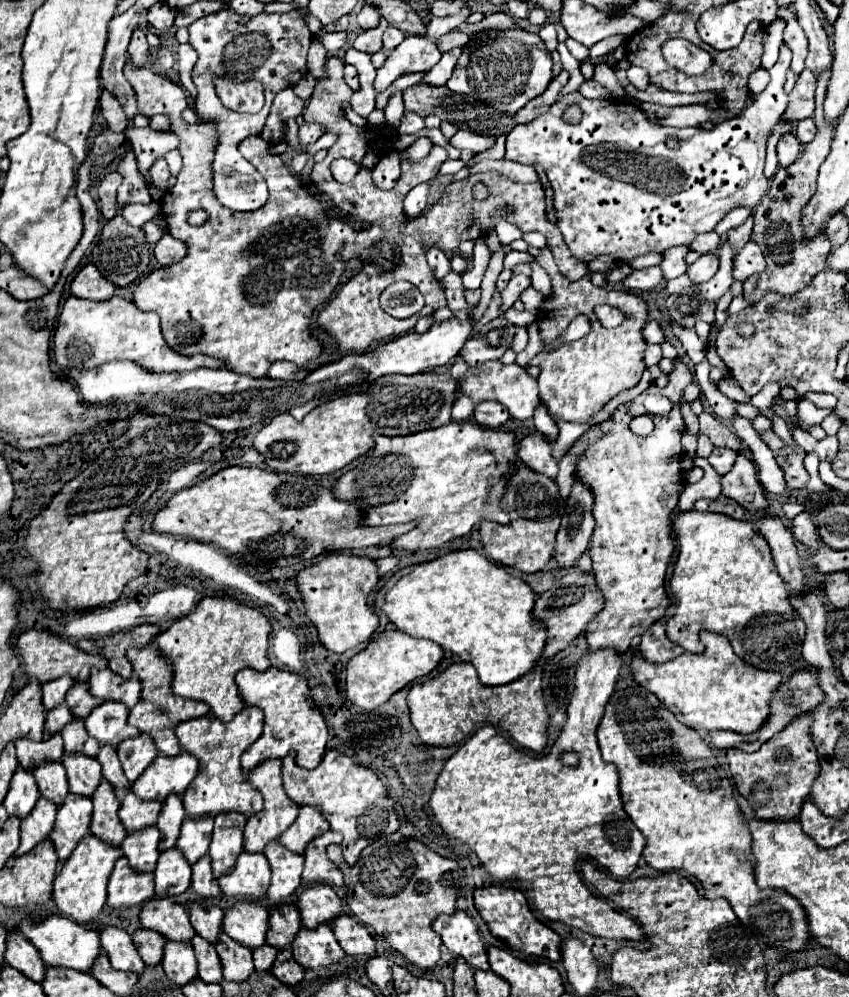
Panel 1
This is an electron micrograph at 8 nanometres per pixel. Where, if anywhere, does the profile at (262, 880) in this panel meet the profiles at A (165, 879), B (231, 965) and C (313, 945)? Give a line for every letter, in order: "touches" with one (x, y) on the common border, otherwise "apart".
A: apart
B: apart
C: apart

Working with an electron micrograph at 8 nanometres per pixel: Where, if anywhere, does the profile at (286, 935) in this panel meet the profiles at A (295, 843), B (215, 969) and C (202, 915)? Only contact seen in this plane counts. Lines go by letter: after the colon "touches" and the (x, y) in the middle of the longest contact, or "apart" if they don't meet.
A: apart
B: apart
C: apart

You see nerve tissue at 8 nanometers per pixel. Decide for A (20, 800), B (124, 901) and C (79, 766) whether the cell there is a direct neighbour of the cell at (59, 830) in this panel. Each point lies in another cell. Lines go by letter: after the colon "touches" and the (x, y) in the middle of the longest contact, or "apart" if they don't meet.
A: apart
B: apart
C: touches (79, 795)

